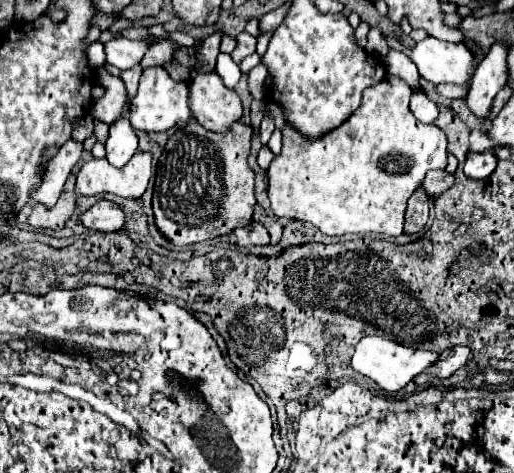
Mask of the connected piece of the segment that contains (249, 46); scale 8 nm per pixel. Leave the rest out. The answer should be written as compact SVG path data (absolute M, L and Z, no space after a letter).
M241 32L237 38L237 46L235 46L235 50L231 52L231 58L237 62L237 64L241 64L241 60L245 58L245 56L249 56L249 54L253 54L255 52L255 38L251 36L251 34L247 34L247 32Z

